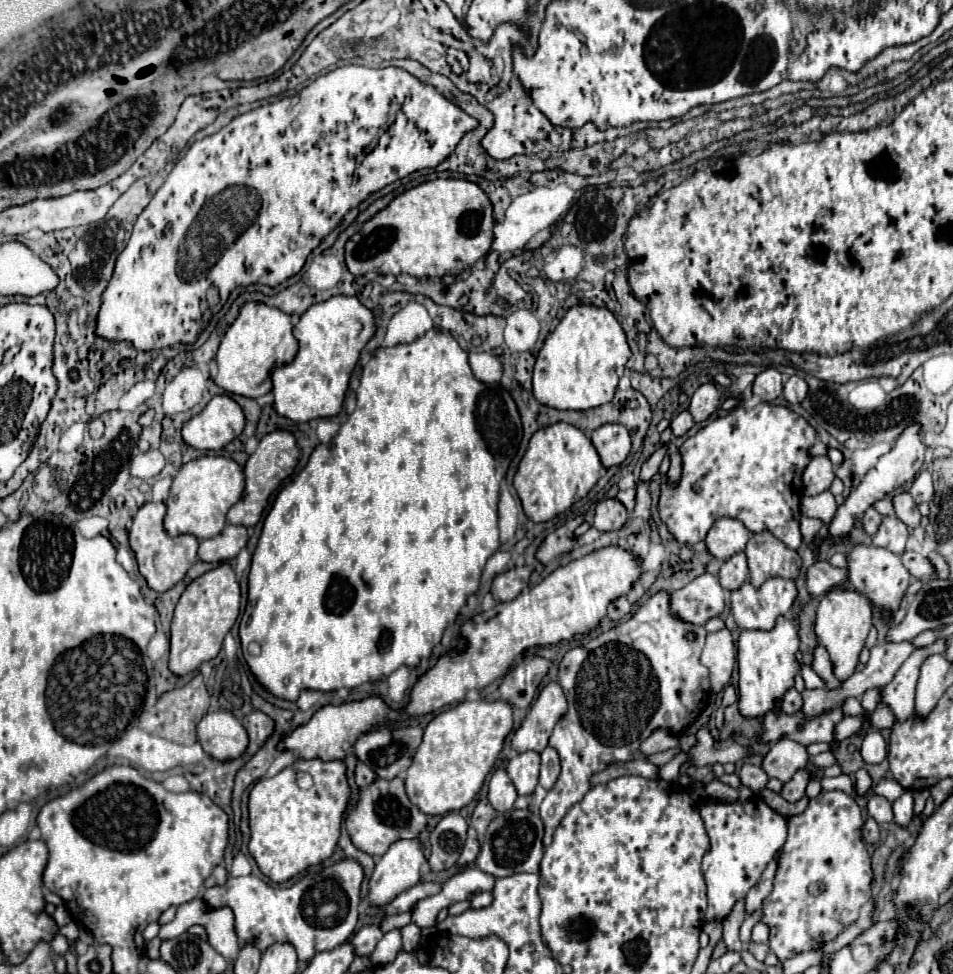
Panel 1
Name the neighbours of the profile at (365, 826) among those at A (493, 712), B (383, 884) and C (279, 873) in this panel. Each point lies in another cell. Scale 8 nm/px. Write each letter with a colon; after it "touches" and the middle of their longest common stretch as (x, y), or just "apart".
A: touches (411, 801)
B: touches (396, 841)
C: touches (346, 813)

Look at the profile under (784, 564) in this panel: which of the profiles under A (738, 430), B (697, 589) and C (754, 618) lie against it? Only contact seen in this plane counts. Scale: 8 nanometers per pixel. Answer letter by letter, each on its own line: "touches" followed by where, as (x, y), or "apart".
A: touches (777, 539)
B: apart
C: touches (768, 579)

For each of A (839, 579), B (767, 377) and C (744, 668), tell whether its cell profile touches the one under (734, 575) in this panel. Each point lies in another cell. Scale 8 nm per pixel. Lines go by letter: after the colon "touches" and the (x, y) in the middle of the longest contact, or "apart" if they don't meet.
A: apart
B: apart
C: apart

